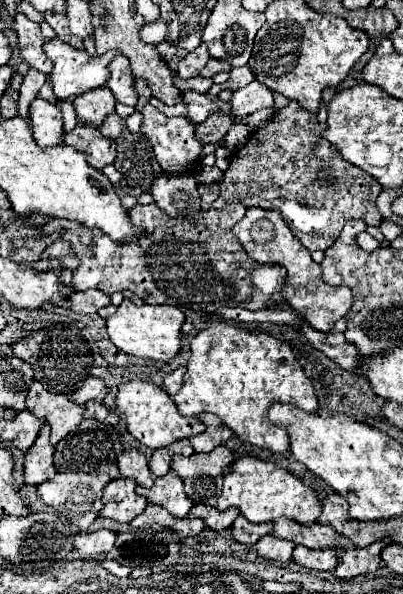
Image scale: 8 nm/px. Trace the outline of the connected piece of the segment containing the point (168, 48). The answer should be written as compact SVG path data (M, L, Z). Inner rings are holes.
M165 41L157 45L157 51L161 51L161 55L163 55L161 59L163 59L163 61L169 65L169 69L173 69L173 71L177 69L179 61L187 55L187 51L185 51L185 49L177 49L175 45L167 45Z

